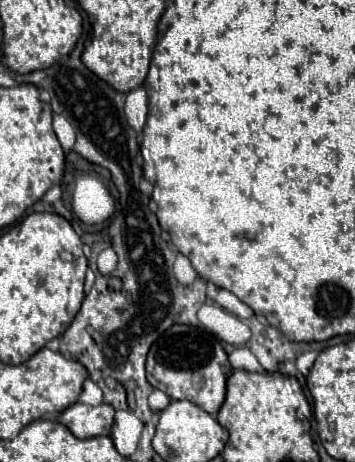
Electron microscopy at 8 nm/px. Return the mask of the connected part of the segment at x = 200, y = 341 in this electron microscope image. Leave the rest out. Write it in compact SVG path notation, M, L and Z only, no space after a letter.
M175 324L165 330L147 354L147 380L153 388L163 390L173 400L191 400L207 414L215 416L225 400L225 384L231 372L225 350L215 336L201 326Z

